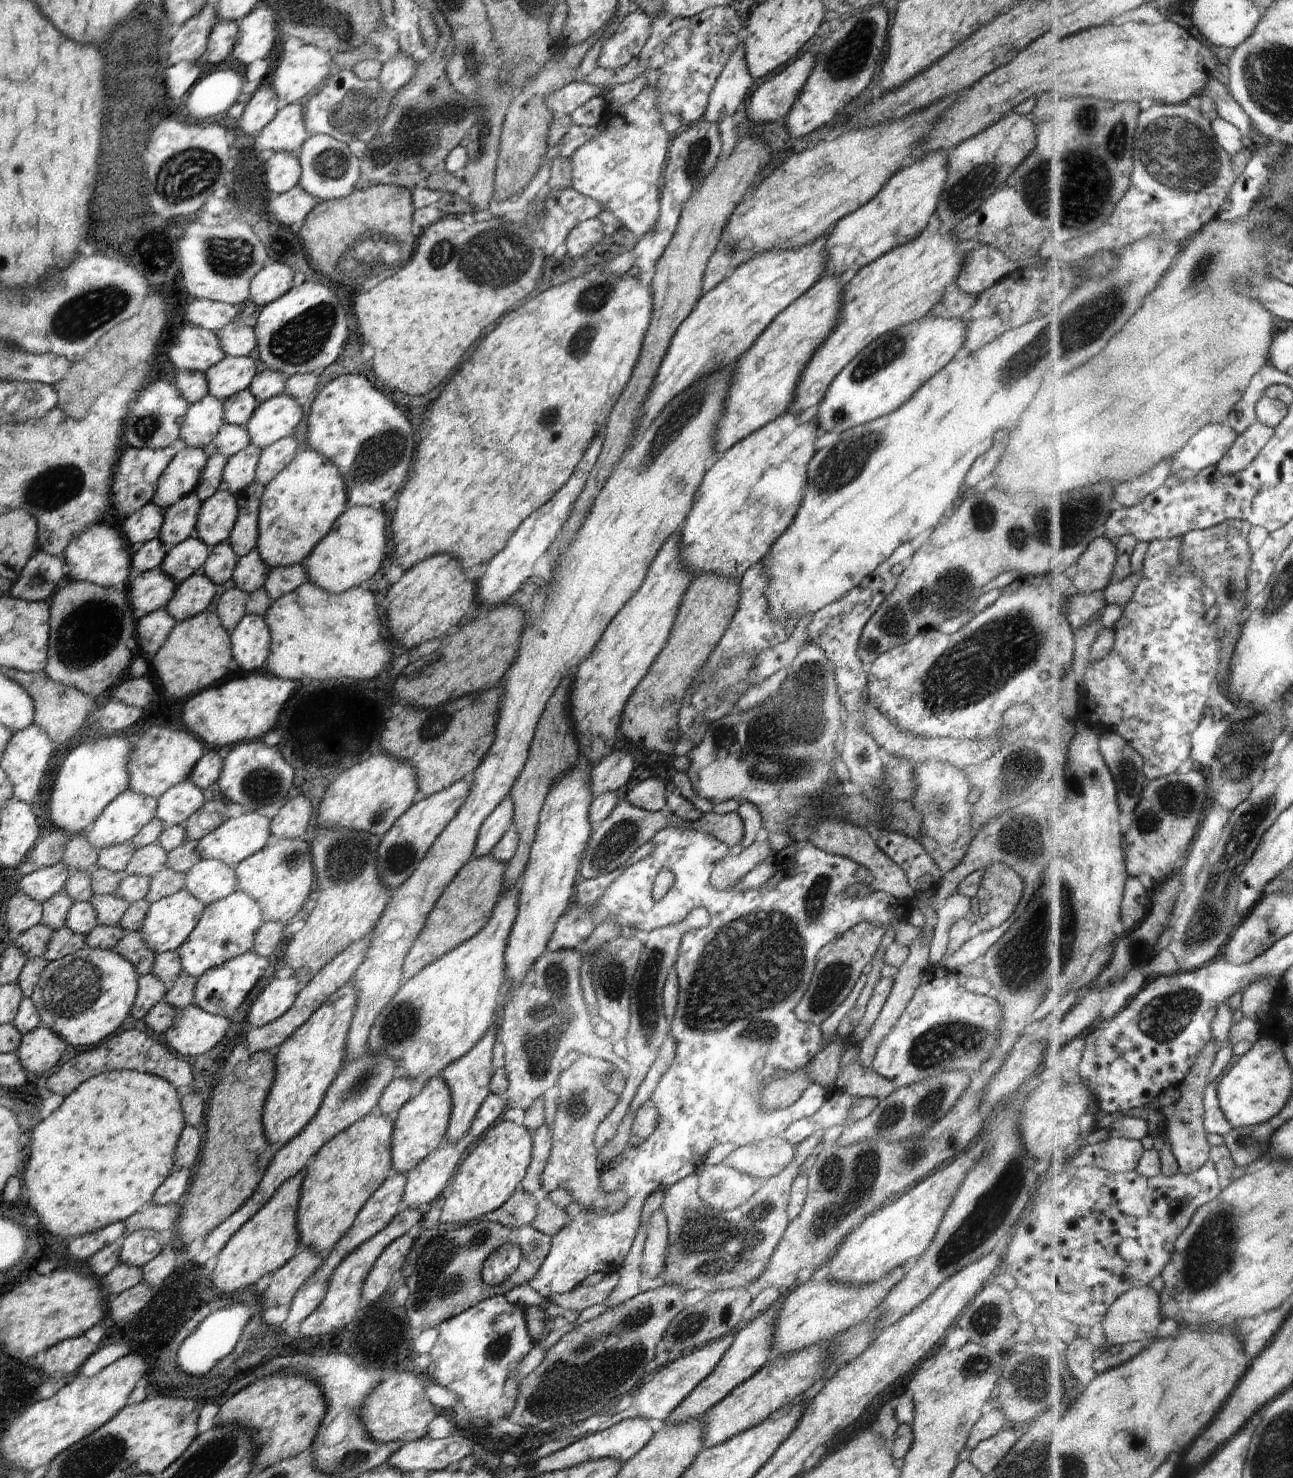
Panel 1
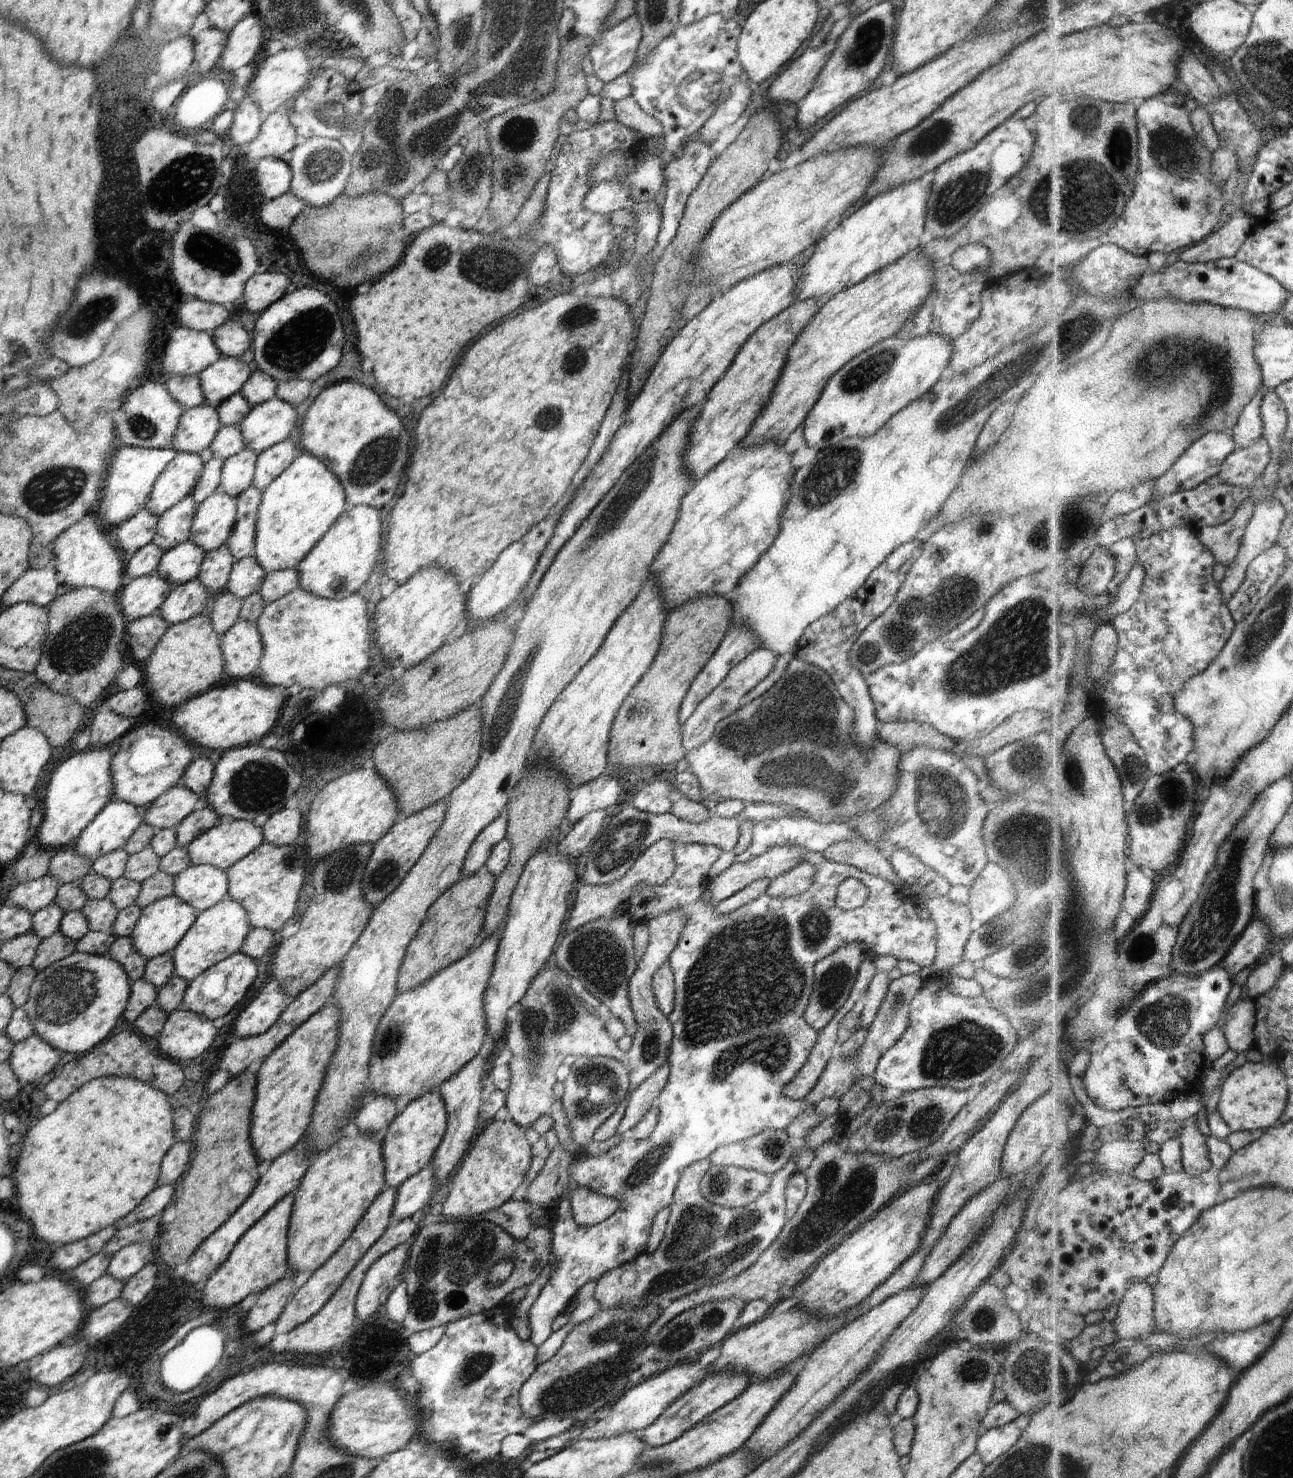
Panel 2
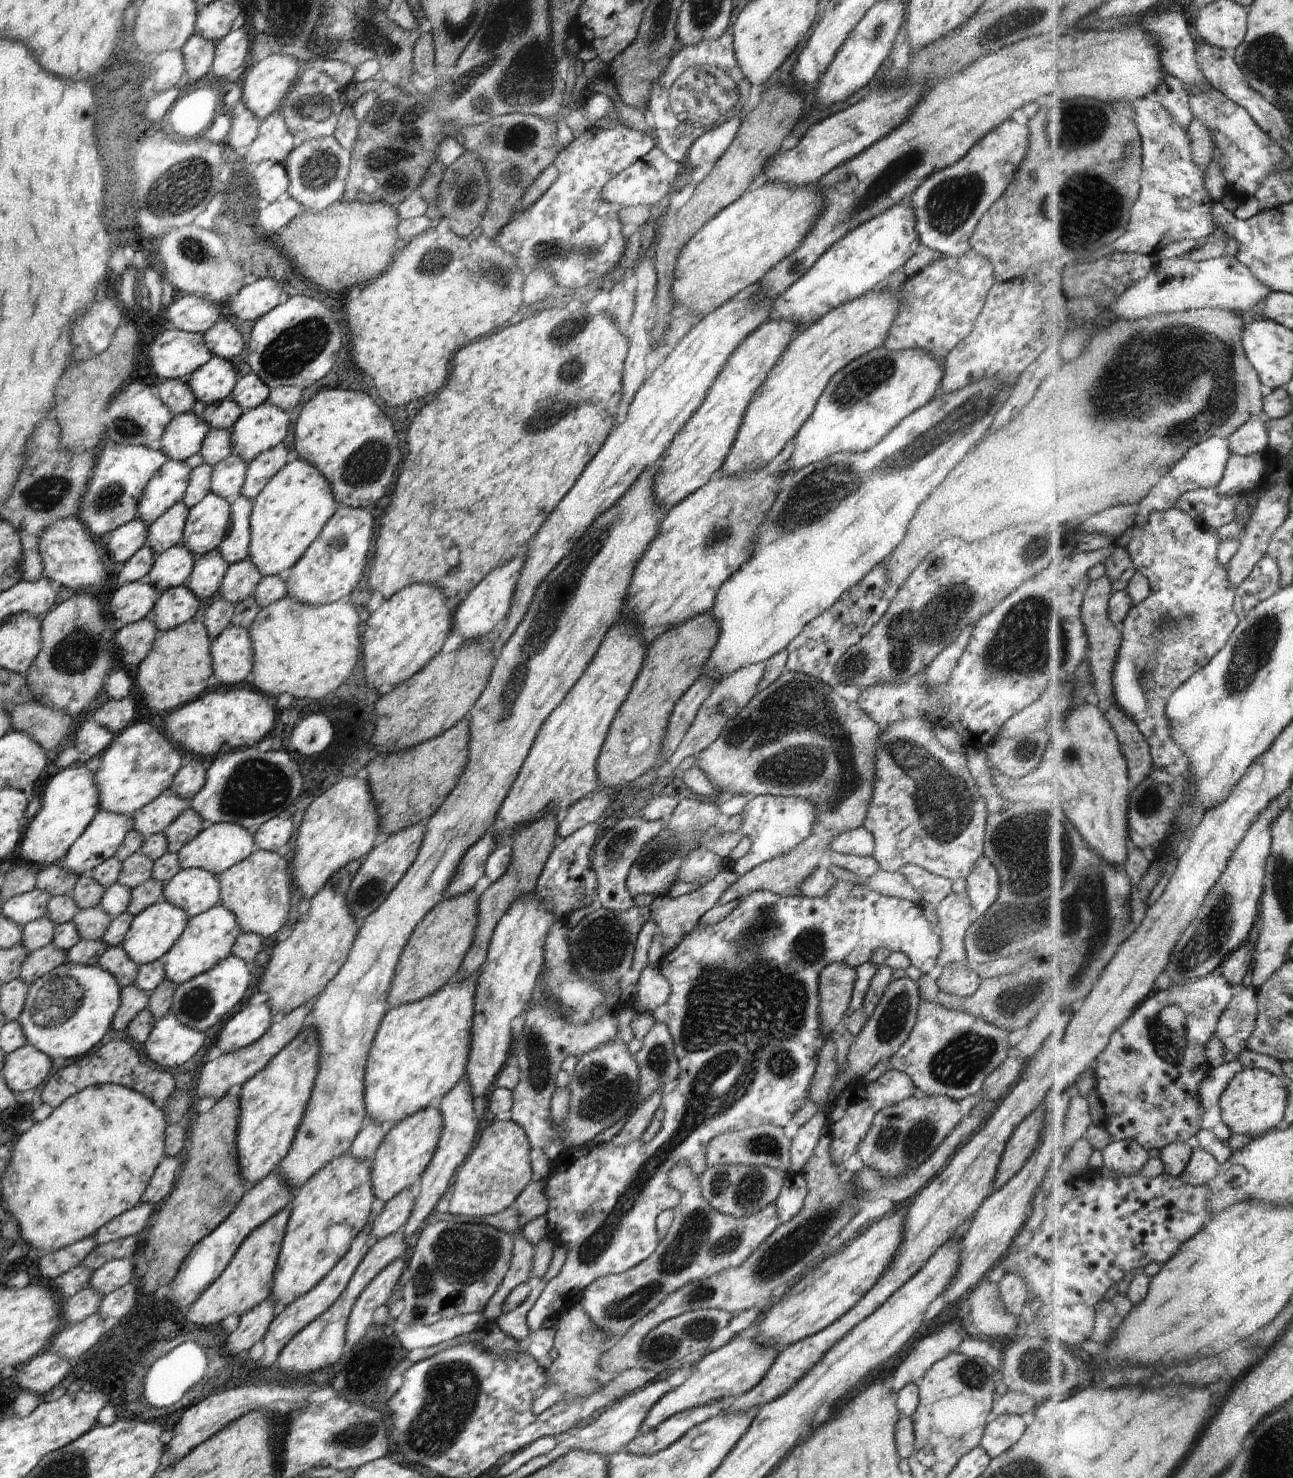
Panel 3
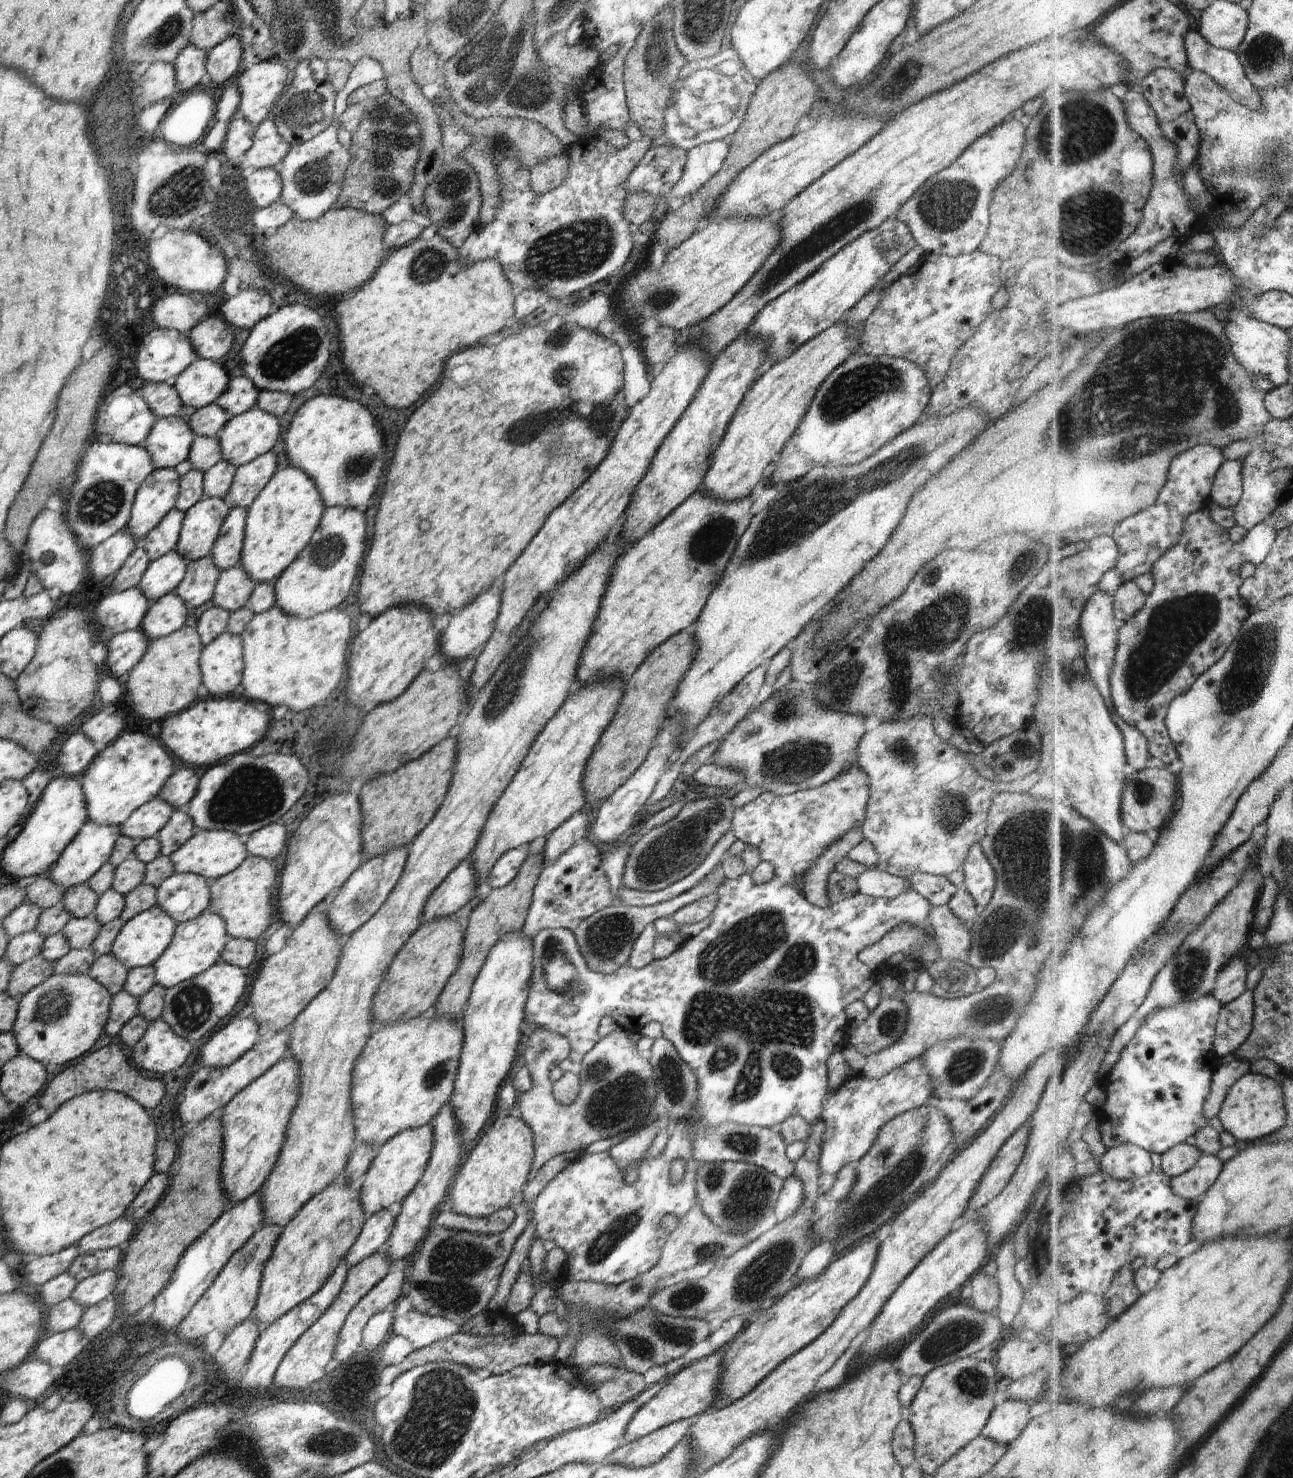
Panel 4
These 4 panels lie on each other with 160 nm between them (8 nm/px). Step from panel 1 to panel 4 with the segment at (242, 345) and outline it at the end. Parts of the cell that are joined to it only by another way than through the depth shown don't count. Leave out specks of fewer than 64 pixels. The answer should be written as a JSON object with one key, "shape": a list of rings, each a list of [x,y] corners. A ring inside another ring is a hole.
{"shape":[[[206,317],[192,327],[186,336],[190,339],[194,352],[199,358],[219,361],[232,348],[233,328],[217,317]]]}

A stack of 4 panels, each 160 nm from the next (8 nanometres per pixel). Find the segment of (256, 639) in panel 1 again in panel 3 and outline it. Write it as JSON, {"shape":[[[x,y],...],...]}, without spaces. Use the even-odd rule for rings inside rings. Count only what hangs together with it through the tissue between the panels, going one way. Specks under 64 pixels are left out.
{"shape":[[[231,624],[211,644],[214,686],[236,686],[249,680],[253,648],[249,630]]]}

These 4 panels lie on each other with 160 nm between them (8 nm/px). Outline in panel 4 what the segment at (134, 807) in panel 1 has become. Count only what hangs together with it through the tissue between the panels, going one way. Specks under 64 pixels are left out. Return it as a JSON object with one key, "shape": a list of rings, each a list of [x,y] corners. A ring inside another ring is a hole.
{"shape":[[[87,820],[74,840],[62,851],[60,858],[46,874],[54,884],[66,892],[70,887],[78,886],[87,880],[104,864],[109,862],[117,838],[121,834],[121,826],[107,827]]]}

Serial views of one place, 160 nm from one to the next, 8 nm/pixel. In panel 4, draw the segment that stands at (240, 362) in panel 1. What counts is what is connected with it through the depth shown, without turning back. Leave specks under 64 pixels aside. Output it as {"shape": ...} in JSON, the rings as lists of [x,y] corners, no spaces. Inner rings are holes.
{"shape":[[[198,358],[171,381],[184,406],[202,408],[216,403],[231,376],[219,361]]]}

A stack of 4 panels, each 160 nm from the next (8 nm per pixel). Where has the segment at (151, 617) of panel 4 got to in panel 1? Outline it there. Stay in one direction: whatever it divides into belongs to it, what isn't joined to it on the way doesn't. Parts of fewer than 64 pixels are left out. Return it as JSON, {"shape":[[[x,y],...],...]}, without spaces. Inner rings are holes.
{"shape":[[[196,572],[177,585],[172,600],[165,609],[177,620],[192,618],[206,611],[216,596],[214,583],[202,572]]]}

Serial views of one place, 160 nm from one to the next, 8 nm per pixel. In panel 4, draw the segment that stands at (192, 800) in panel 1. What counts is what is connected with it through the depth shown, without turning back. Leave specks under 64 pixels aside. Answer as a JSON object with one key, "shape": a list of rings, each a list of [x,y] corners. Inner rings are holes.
{"shape":[[[156,797],[132,811],[128,820],[121,824],[121,834],[131,839],[149,839],[157,836],[166,826],[175,808]]]}

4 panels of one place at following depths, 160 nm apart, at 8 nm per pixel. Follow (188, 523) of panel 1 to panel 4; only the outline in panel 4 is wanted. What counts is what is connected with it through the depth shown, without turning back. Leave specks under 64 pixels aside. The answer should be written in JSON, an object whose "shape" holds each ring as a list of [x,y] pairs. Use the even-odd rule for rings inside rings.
{"shape":[[[174,508],[153,528],[144,538],[136,543],[138,548],[143,548],[148,553],[148,558],[153,561],[166,553],[175,550],[179,541],[182,521],[185,513]]]}

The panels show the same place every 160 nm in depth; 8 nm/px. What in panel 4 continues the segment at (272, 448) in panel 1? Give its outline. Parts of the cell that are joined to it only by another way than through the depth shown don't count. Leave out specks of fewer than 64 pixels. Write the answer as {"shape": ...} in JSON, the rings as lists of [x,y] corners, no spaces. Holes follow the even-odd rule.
{"shape":[[[270,451],[257,456],[252,462],[239,466],[230,490],[223,499],[230,504],[231,508],[247,509],[274,476],[277,464],[276,454]]]}

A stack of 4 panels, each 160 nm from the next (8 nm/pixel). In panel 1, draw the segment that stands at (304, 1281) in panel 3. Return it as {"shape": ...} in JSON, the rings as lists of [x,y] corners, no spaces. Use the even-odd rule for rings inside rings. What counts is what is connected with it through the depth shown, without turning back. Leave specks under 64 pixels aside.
{"shape":[[[378,1112],[366,1115],[352,1126],[344,1129],[332,1140],[329,1140],[315,1154],[313,1164],[307,1164],[304,1180],[301,1186],[301,1195],[296,1211],[295,1229],[299,1234],[300,1248],[310,1247],[315,1253],[325,1254],[350,1230],[360,1209],[366,1201],[380,1188],[388,1178],[395,1175],[391,1159],[391,1140],[394,1130],[393,1117]]]}

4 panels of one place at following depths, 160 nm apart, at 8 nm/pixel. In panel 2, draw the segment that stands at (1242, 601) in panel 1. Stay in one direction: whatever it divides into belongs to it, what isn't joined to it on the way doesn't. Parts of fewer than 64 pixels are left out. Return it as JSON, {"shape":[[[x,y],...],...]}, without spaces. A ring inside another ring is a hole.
{"shape":[[[1248,499],[1235,513],[1234,519],[1215,527],[1206,527],[1200,532],[1200,538],[1215,553],[1218,563],[1231,568],[1238,558],[1246,531],[1257,511],[1257,505],[1254,499]]]}

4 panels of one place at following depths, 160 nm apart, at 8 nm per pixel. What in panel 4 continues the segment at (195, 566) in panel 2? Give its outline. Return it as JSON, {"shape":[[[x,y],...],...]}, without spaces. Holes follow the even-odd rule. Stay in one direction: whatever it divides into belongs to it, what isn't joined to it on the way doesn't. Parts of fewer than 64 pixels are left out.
{"shape":[[[175,550],[150,561],[146,572],[136,587],[153,602],[165,594],[174,592],[185,577],[188,560]]]}

